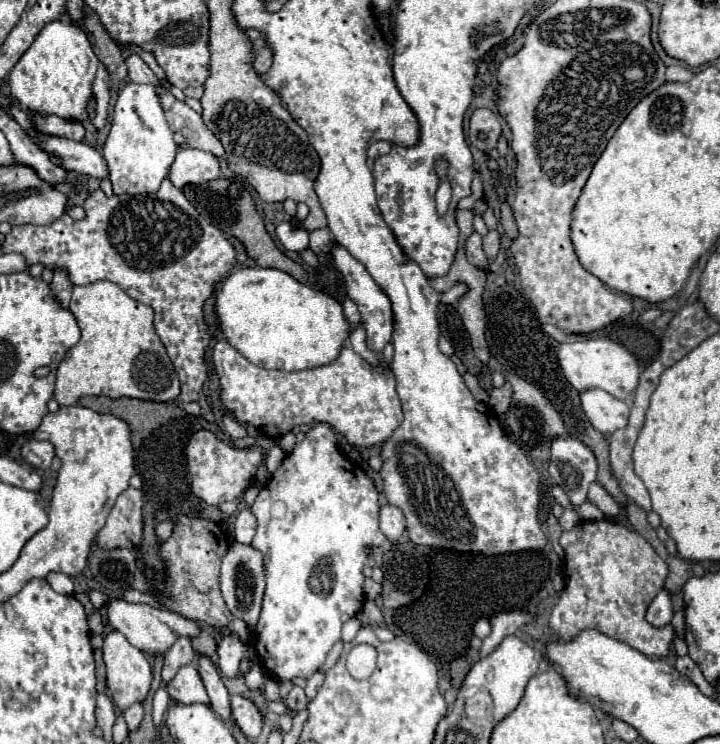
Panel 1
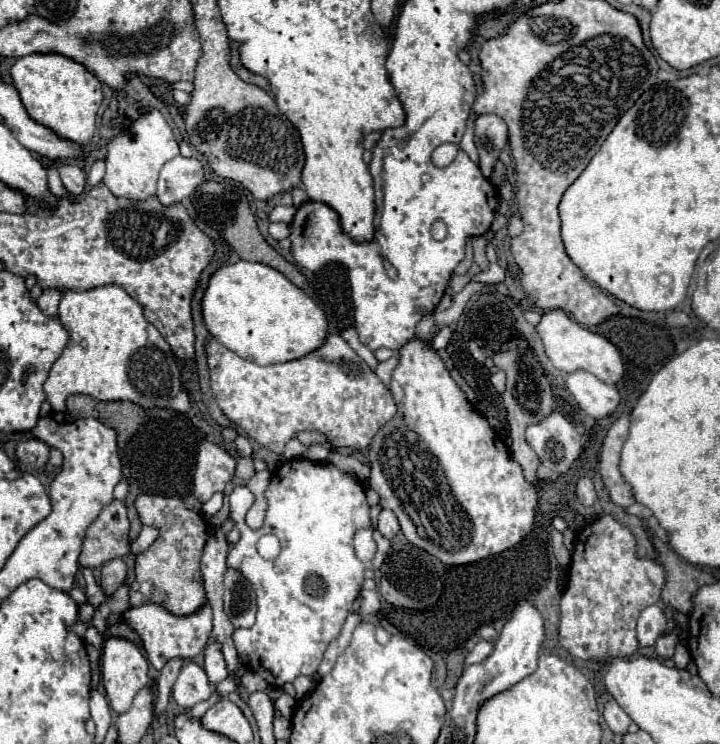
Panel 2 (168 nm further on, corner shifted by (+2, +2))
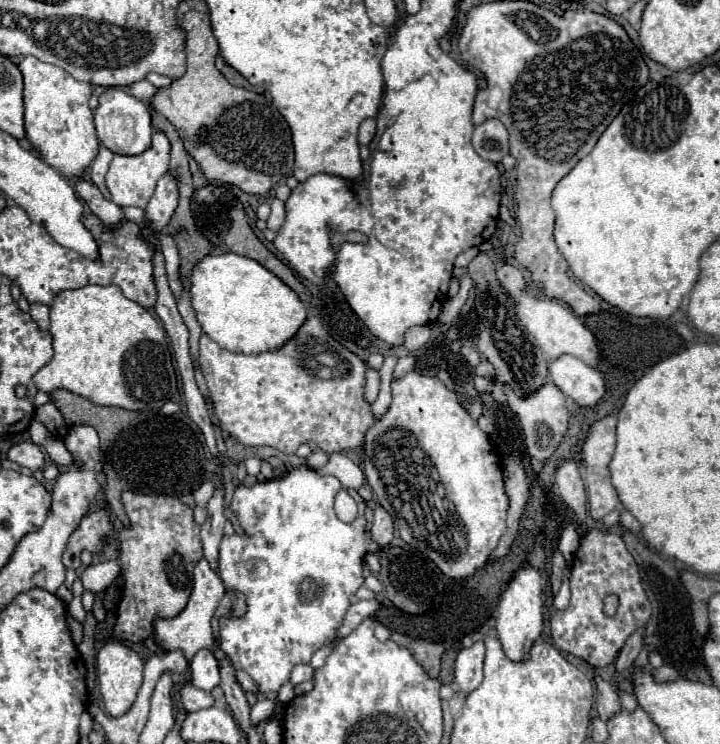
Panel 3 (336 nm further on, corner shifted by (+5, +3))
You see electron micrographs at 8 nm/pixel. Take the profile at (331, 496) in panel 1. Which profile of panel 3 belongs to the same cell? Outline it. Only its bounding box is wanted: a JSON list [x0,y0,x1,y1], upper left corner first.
[219,466,381,692]

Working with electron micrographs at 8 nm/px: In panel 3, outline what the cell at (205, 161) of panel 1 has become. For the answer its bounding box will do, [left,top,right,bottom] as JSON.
[145,172,179,228]

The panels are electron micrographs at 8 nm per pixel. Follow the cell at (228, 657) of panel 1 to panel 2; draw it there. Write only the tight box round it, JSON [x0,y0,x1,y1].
[204,643,228,685]

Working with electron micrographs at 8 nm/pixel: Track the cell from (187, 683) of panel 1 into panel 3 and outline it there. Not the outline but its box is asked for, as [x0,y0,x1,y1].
[181,682,215,712]

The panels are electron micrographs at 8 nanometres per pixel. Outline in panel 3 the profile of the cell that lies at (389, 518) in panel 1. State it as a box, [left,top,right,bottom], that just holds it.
[371,504,395,546]

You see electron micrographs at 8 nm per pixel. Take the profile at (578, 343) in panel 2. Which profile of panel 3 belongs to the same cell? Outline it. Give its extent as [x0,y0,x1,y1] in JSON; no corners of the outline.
[497,266,601,366]

